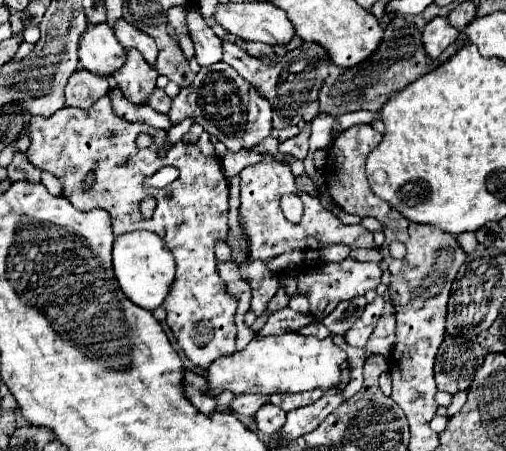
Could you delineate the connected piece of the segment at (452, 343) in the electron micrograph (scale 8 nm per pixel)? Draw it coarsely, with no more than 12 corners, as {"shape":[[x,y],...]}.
{"shape":[[446,336],[436,354],[438,390],[472,384],[488,352],[464,336]]}

